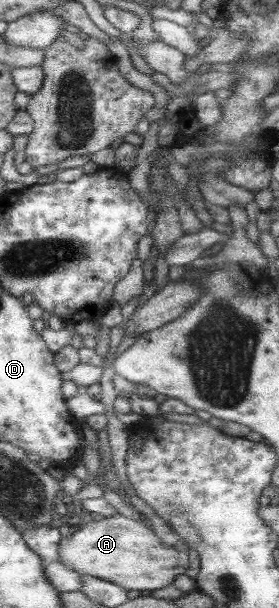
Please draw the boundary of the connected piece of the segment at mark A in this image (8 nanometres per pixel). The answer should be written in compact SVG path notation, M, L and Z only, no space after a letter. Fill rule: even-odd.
M119 514L103 518L98 521L81 522L80 528L73 534L63 532L57 545L58 560L63 566L78 572L80 575L89 575L101 580L116 584L128 590L159 590L172 584L173 580L187 570L189 560L185 551L175 550L173 547L161 543L149 525L143 521L125 518Z

